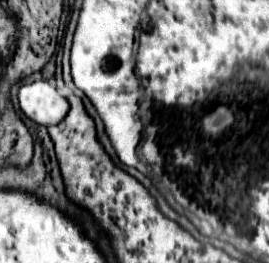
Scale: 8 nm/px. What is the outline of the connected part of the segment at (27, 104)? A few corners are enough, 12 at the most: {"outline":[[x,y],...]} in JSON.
{"outline":[[44,79],[22,85],[22,113],[40,125],[60,123],[68,101]]}

